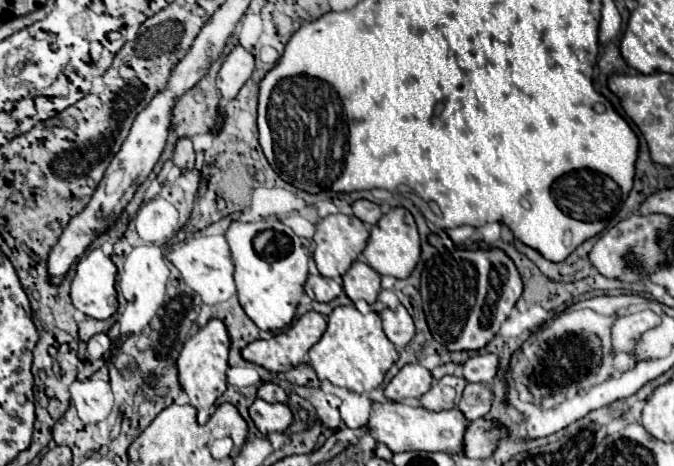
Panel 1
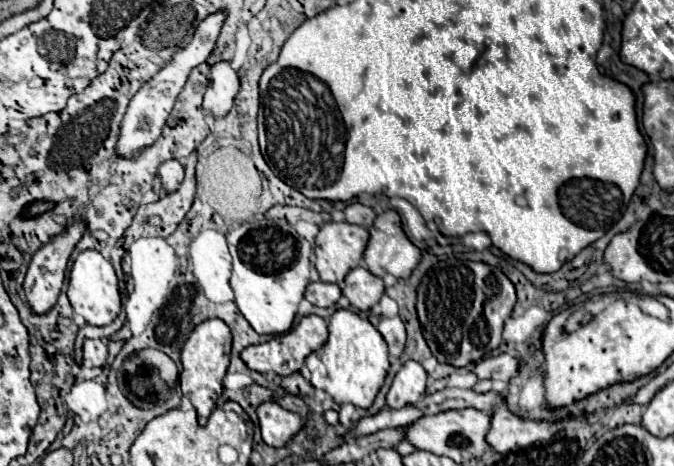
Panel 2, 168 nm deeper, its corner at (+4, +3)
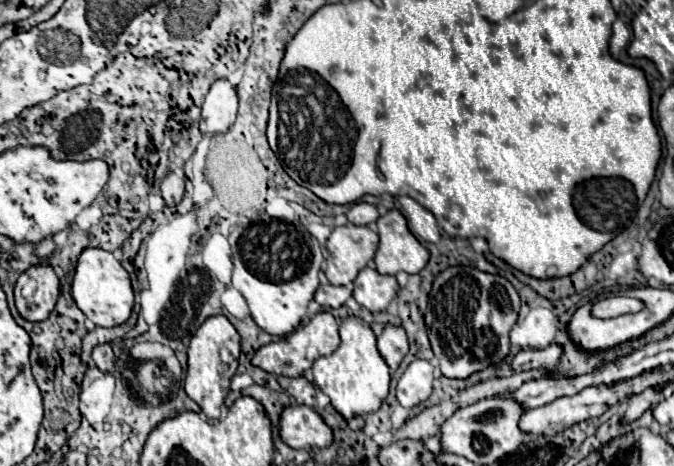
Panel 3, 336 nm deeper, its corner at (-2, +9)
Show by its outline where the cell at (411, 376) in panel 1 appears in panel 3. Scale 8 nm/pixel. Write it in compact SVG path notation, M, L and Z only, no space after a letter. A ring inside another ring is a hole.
M424 359L412 361L398 381L396 397L400 405L412 409L414 405L424 403L432 393L432 381L434 381L434 367L430 365L430 361Z

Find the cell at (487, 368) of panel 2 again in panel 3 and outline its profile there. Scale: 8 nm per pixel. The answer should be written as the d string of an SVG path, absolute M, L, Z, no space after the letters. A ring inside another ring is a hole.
M550 345L546 349L530 349L530 351L520 351L512 359L512 369L516 373L520 371L530 371L538 367L556 367L558 359L562 357L562 345Z

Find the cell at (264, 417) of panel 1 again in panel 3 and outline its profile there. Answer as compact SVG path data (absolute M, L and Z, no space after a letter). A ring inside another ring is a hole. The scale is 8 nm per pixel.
M306 405L286 407L280 419L280 437L292 449L324 449L334 441L322 415Z

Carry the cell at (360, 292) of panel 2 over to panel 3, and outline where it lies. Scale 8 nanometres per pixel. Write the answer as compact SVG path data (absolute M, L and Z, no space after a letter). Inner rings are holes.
M362 269L354 281L354 299L368 311L386 311L398 293L396 277L380 275L376 269Z

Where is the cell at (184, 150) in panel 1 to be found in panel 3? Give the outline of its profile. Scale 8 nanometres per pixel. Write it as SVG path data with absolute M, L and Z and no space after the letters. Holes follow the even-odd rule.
M174 173L166 175L166 179L162 181L162 199L168 207L176 205L182 201L184 195L184 177L178 177Z

